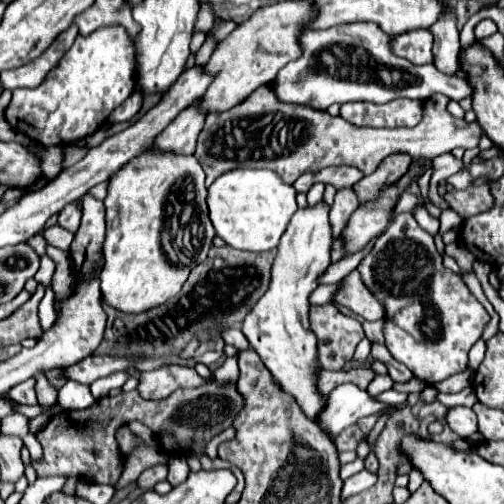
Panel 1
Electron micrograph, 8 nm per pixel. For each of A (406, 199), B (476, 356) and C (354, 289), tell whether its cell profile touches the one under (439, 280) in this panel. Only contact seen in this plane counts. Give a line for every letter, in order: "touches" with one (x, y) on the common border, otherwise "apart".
A: touches (402, 212)
B: touches (469, 351)
C: touches (372, 293)

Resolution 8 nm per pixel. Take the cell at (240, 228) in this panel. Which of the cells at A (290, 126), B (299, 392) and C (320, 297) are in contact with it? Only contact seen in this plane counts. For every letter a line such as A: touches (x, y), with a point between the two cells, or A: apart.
A: touches (253, 168)
B: touches (285, 230)
C: apart

